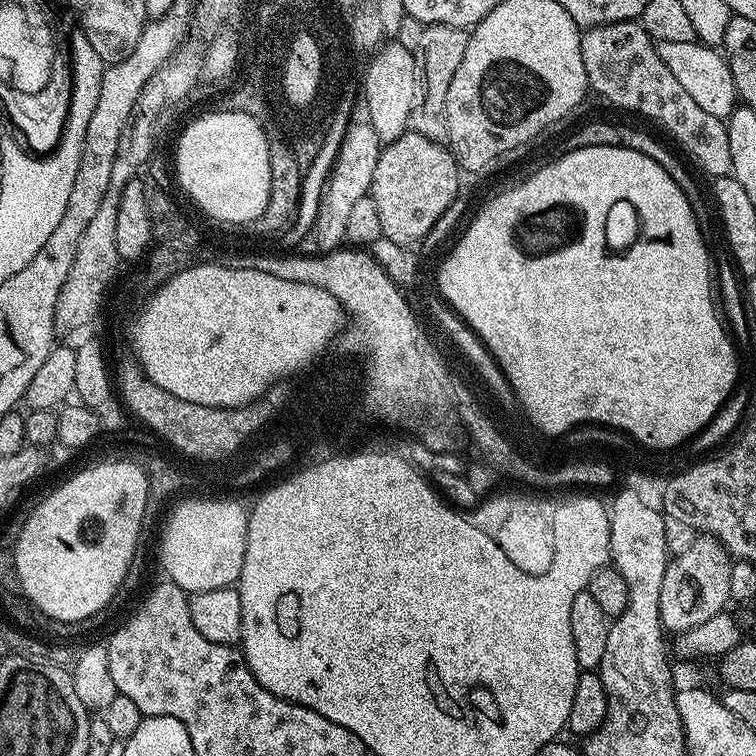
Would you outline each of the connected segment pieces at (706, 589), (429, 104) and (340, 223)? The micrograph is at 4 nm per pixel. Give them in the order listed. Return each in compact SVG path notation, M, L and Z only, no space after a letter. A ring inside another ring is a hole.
M706 535L691 551L685 552L672 568L666 566L660 595L660 621L665 633L681 634L694 630L725 611L732 600L730 570L734 560L715 537Z
M430 24L425 27L419 51L424 52L424 60L419 61L418 68L422 73L422 95L419 97L416 111L410 125L411 131L422 134L438 144L444 144L448 138L446 126L446 94L458 66L462 66L462 54L466 54L469 33L462 28Z
M352 122L345 131L332 171L325 182L321 198L317 206L317 216L313 220L307 233L299 237L301 253L309 256L318 256L326 252L335 252L345 243L346 225L352 207L369 195L372 190L374 166L378 166L378 158L382 142L378 134L374 134L372 125L367 122Z

